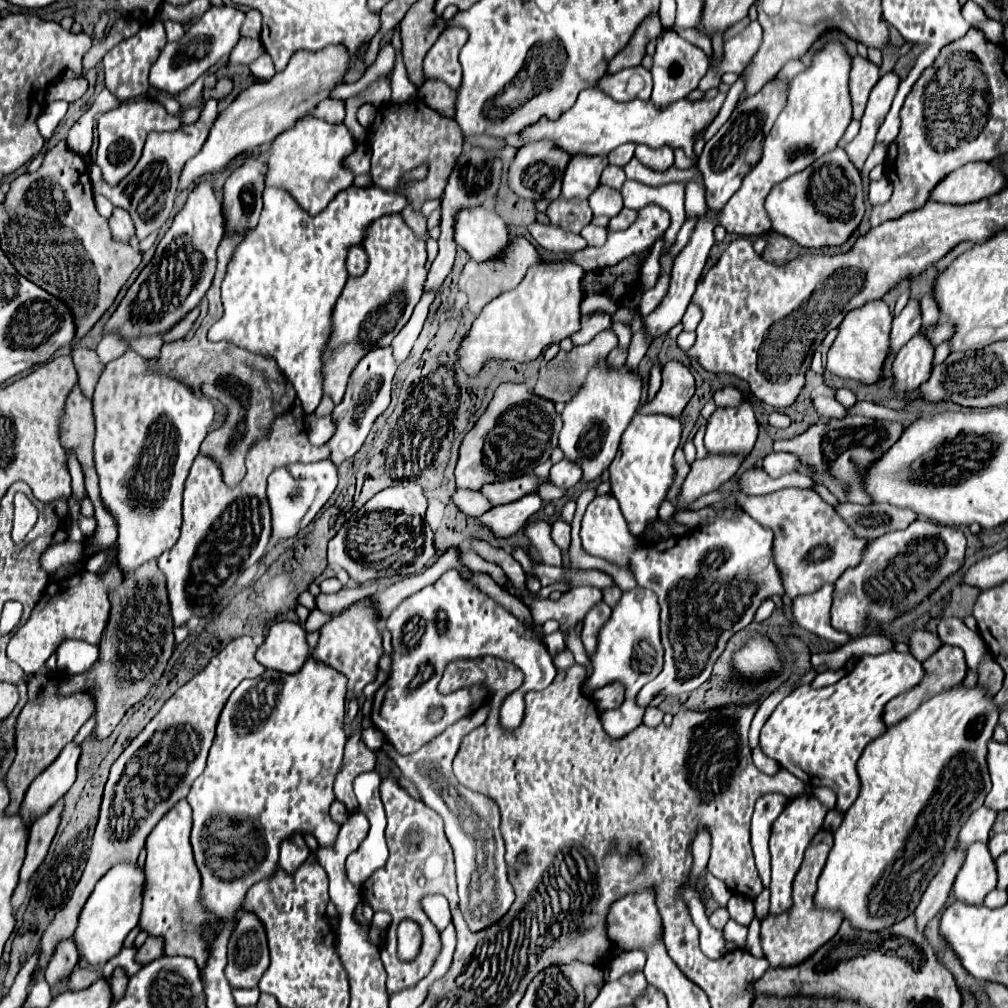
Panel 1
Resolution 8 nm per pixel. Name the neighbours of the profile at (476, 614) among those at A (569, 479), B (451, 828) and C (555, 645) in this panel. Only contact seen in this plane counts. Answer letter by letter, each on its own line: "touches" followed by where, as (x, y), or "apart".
A: apart
B: touches (406, 754)
C: touches (546, 648)

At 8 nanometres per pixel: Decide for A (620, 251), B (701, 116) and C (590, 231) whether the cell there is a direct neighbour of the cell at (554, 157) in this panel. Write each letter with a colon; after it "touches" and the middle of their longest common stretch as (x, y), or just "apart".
A: apart
B: touches (553, 143)
C: apart

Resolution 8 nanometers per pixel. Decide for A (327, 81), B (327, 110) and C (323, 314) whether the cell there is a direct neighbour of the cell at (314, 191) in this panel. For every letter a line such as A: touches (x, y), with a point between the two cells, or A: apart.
A: touches (288, 127)
B: touches (327, 120)
C: touches (300, 205)

